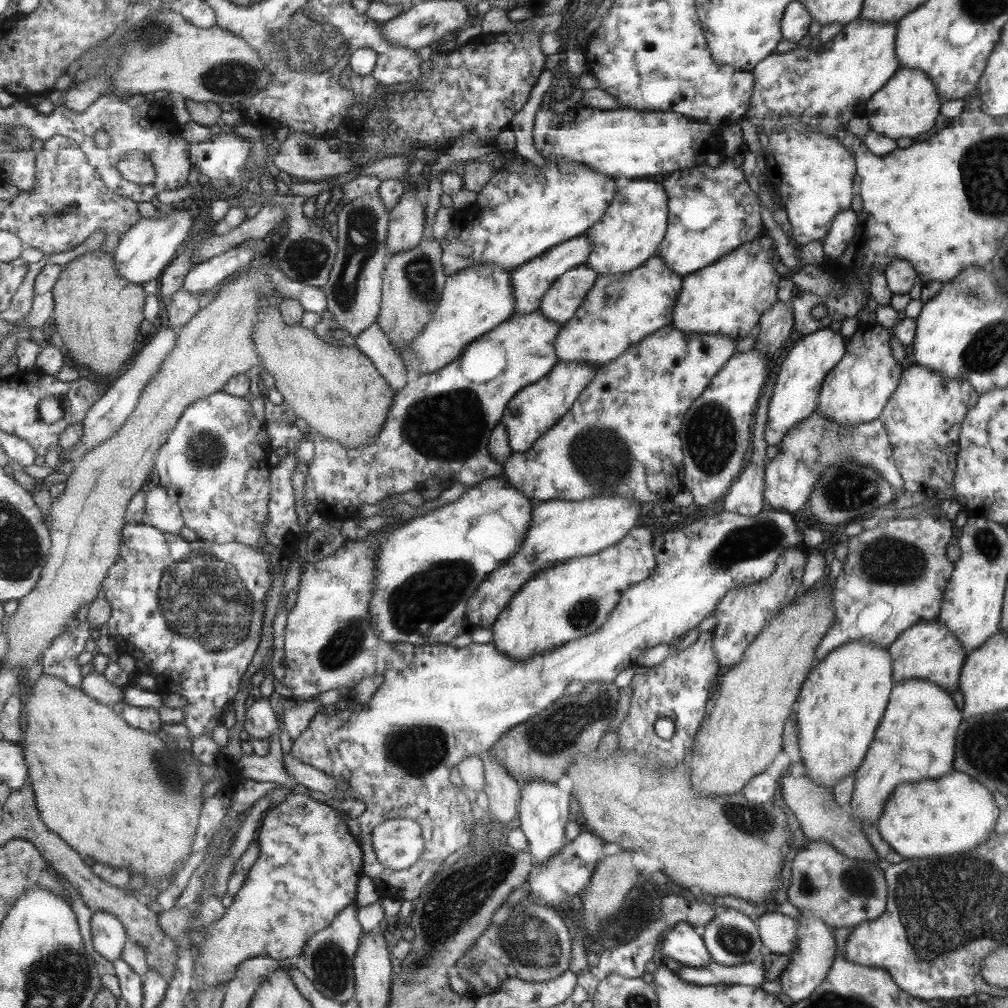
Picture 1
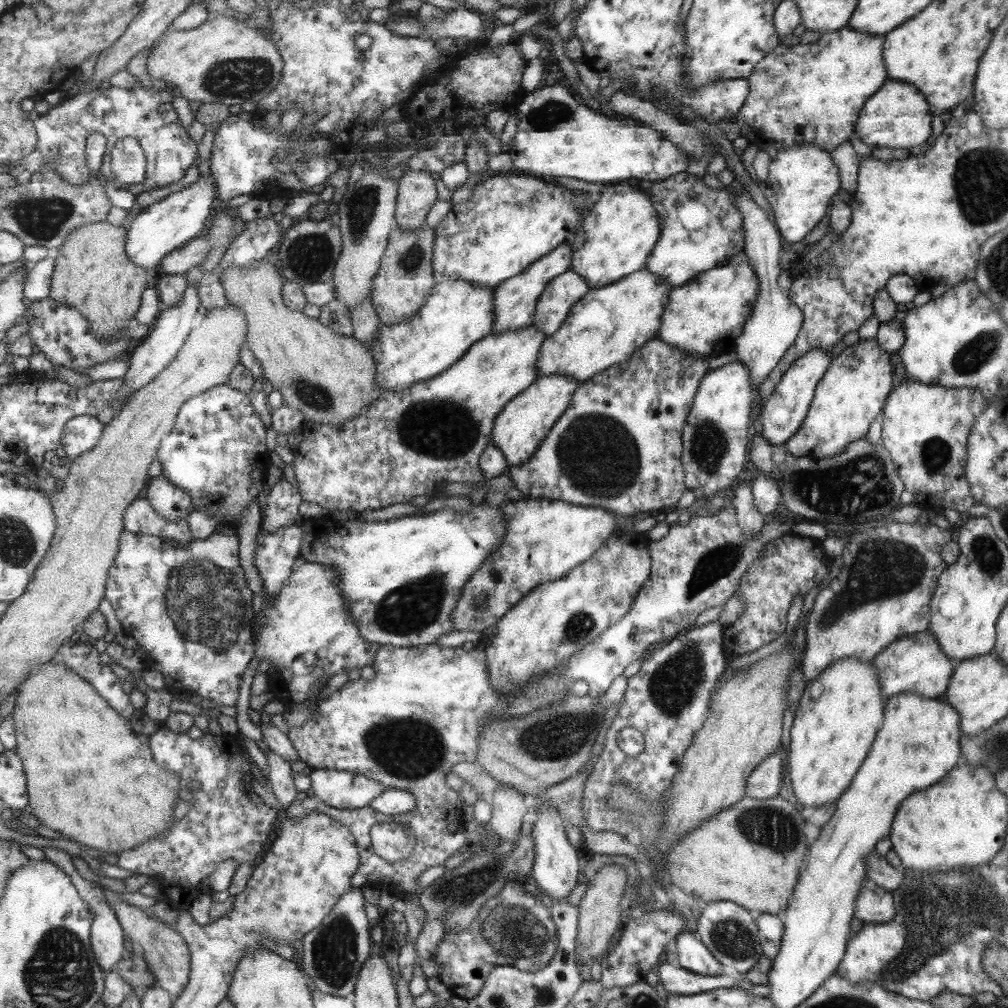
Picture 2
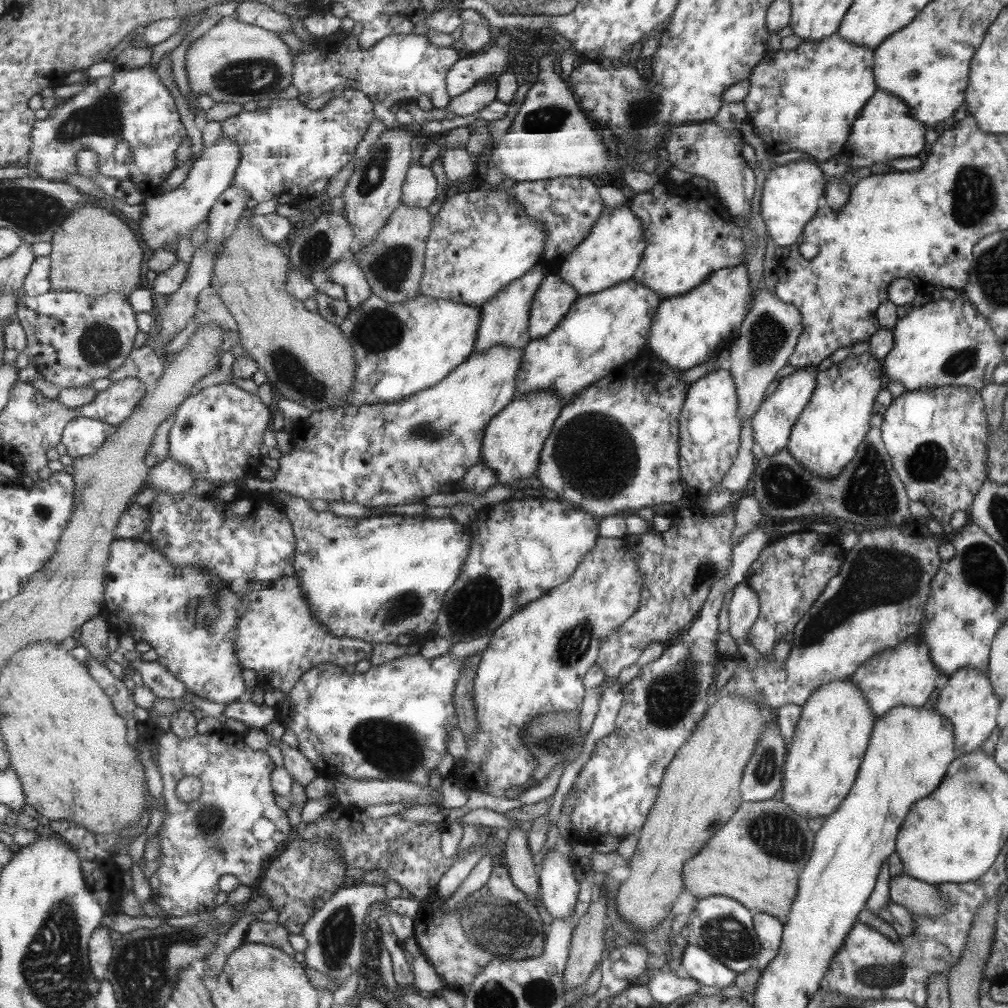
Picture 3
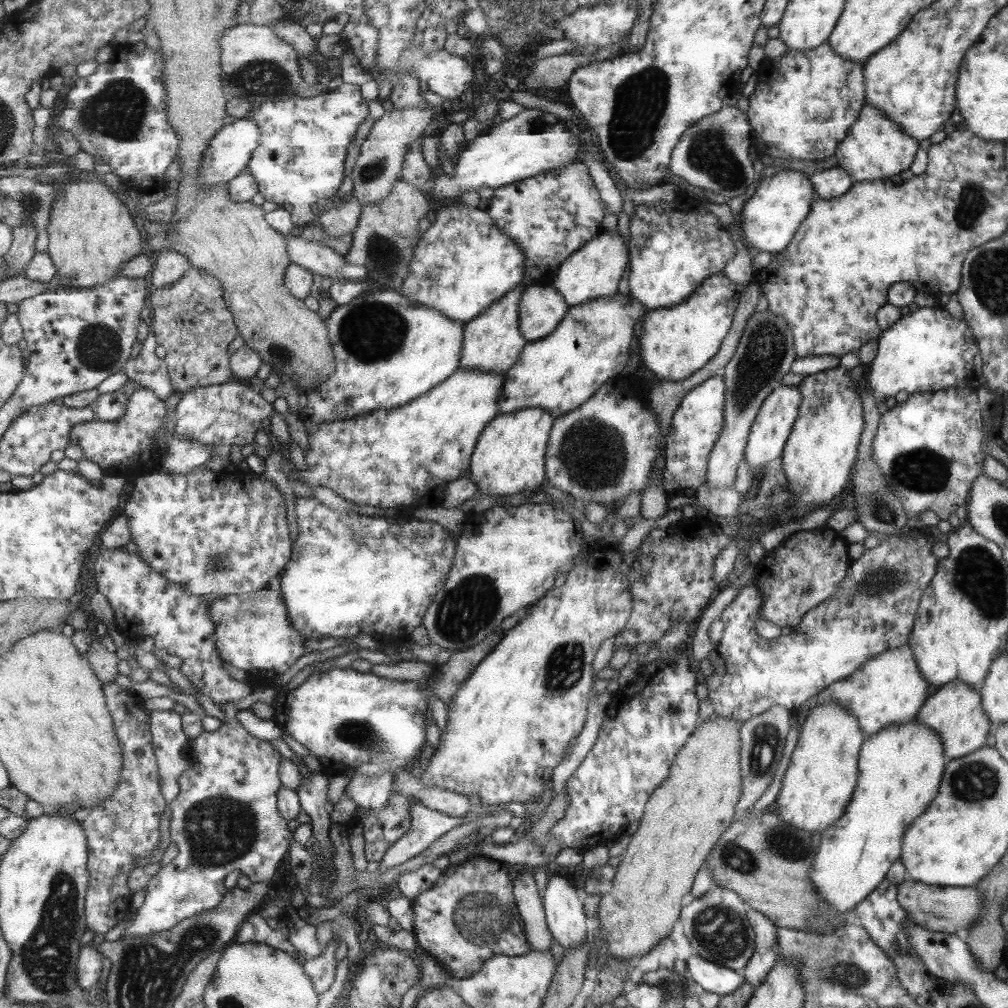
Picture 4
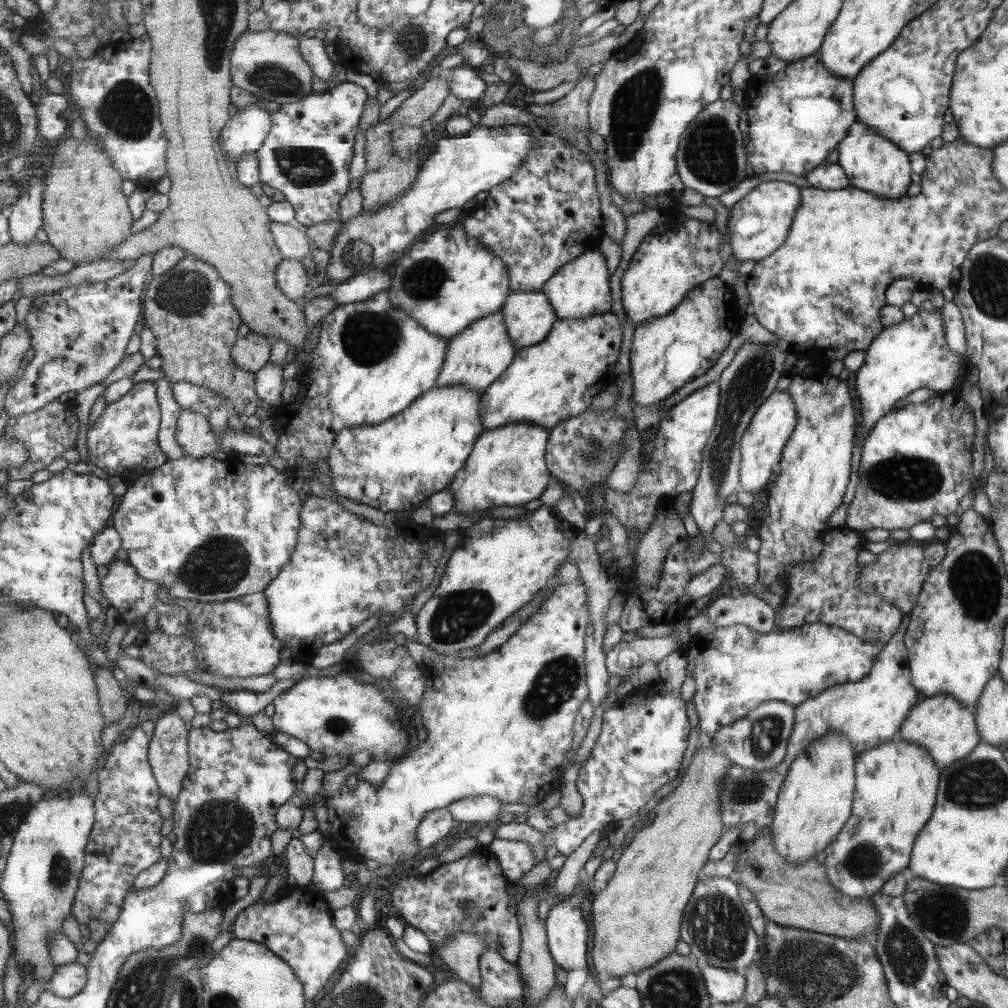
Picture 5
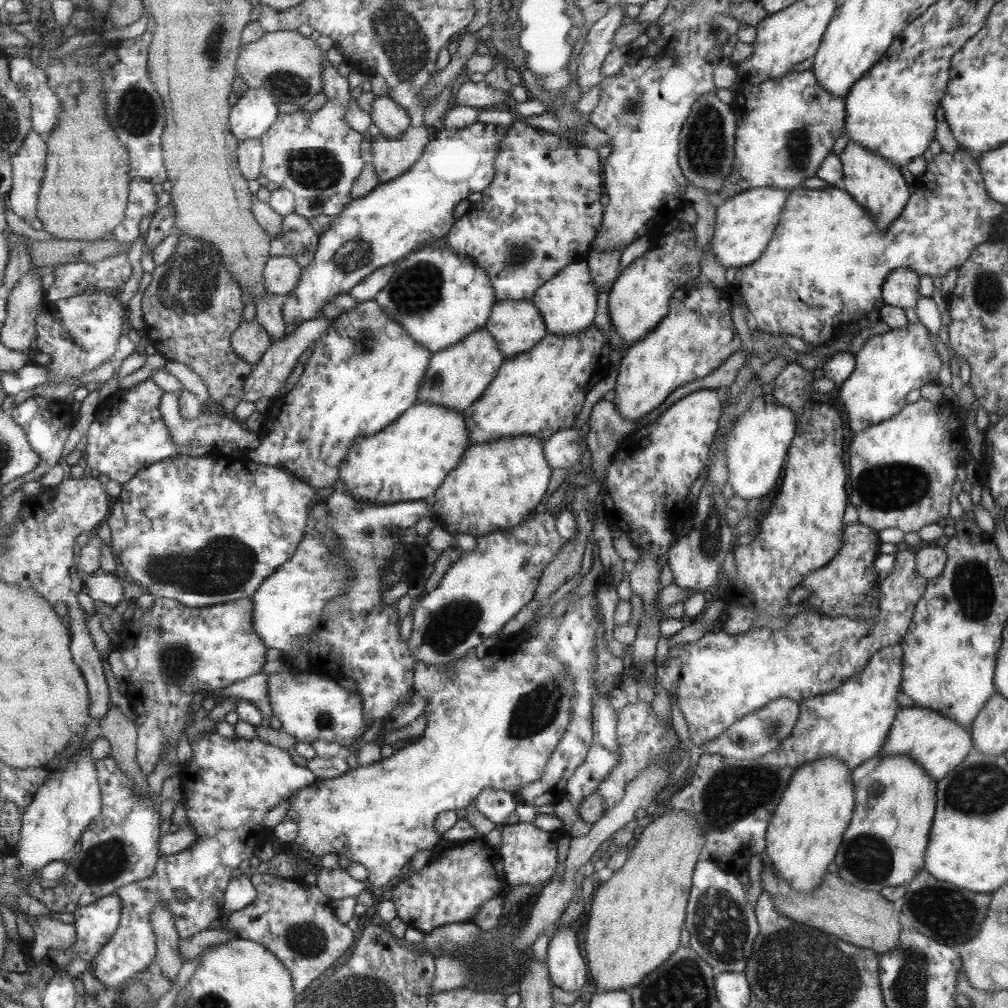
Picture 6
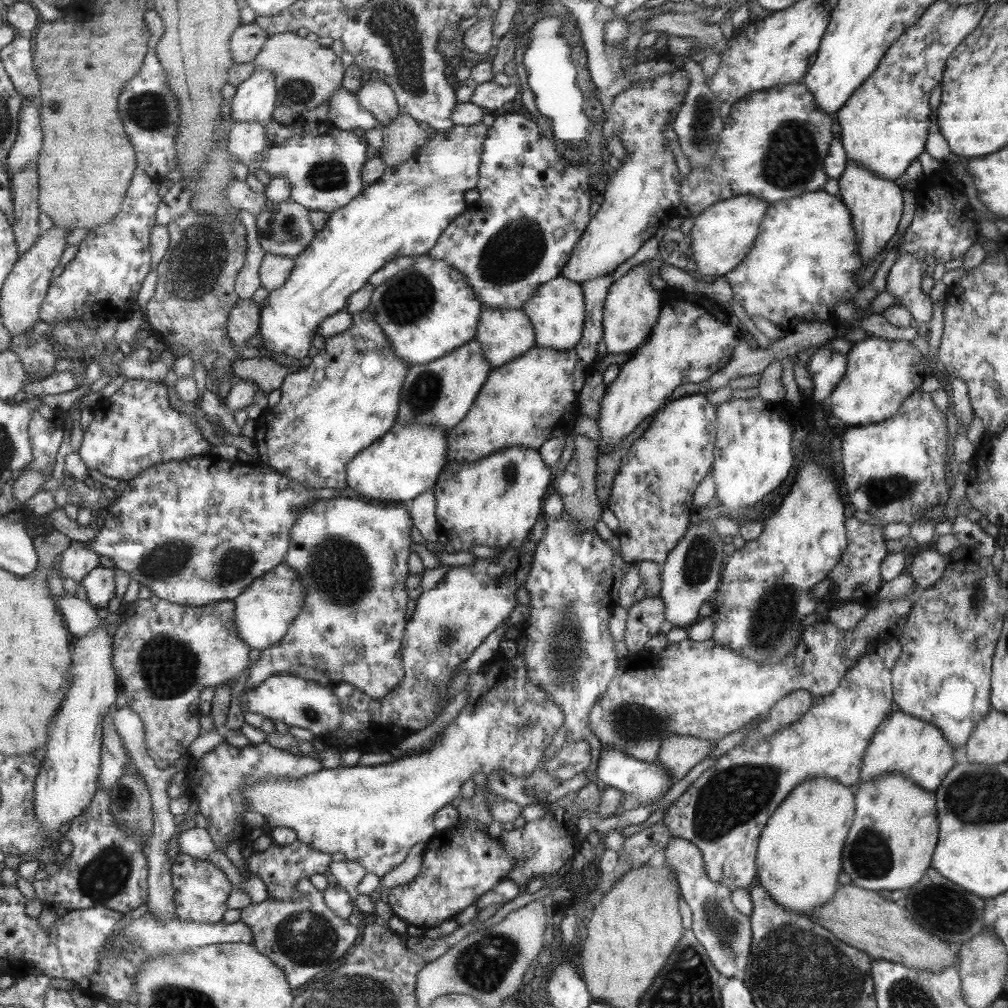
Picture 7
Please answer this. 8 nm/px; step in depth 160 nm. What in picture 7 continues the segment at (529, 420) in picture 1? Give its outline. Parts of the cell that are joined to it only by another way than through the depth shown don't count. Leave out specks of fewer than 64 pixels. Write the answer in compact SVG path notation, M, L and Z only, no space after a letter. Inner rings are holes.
M524 446L500 448L479 461L475 460L473 464L451 462L440 476L438 487L433 490L437 498L436 516L441 534L447 539L443 550L451 554L469 552L473 546L517 550L527 536L530 536L529 532L541 512L543 494L549 482L549 468L542 461L541 454Z

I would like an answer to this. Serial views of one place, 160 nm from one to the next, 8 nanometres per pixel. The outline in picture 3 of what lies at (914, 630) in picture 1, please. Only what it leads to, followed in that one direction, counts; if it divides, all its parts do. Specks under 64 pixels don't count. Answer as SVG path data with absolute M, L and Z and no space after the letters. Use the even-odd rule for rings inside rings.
M915 634L867 659L853 675L849 676L849 680L866 697L871 712L878 718L899 705L925 706L925 702L929 702L927 696L933 692L933 688L937 688L935 684L937 676L939 669L930 659L930 649L920 639L919 634Z

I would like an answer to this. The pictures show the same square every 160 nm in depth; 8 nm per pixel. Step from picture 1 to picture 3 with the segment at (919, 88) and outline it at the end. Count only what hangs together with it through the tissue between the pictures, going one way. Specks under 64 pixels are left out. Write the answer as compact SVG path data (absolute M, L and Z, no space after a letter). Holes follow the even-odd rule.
M877 89L871 98L867 100L866 107L862 108L862 113L855 120L850 130L850 136L846 140L845 146L842 147L841 154L847 155L850 160L850 170L854 168L861 168L866 166L869 168L871 164L876 162L884 163L890 158L907 158L915 157L923 148L925 144L925 128L924 124L914 120L910 116L906 104L894 94Z

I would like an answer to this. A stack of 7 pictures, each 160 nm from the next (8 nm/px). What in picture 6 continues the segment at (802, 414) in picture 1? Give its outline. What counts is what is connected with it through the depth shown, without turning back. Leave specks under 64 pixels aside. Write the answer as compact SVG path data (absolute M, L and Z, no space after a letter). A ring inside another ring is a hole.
M771 394L758 396L734 421L726 438L725 456L727 484L734 496L749 500L769 492L781 474L785 454L789 454L790 444L797 434L797 424L786 406L780 405Z

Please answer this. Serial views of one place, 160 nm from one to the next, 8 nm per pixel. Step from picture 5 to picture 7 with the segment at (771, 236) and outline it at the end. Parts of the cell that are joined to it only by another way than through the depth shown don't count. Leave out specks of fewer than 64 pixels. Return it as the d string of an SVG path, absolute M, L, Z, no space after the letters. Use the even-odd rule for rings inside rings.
M739 195L727 200L711 204L693 218L686 240L689 240L691 259L695 261L699 275L709 275L713 278L733 271L743 259L749 255L754 240L761 229L763 217L766 215L767 201L753 195Z

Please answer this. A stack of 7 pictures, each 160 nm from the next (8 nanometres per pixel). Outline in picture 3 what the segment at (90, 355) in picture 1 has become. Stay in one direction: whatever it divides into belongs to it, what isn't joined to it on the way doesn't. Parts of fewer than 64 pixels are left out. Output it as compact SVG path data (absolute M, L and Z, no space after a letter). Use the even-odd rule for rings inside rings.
M93 199L58 228L51 244L50 281L54 290L81 292L93 299L109 292L120 292L128 297L136 288L147 285L144 277L149 255L143 252L137 234L124 220Z

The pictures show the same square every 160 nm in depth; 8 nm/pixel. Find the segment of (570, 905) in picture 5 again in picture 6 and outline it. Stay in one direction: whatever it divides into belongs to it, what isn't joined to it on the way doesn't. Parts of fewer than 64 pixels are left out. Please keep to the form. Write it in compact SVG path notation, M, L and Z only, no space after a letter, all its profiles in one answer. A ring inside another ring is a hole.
M557 927L549 938L545 966L554 987L565 992L579 991L588 977L583 956L579 954L575 927Z

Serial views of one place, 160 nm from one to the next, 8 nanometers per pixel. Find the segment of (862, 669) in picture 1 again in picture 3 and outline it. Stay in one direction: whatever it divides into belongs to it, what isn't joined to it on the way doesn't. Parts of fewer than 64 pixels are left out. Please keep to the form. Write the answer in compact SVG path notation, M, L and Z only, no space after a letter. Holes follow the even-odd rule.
M845 677L817 688L801 706L795 734L786 749L786 759L782 770L782 788L779 799L804 819L833 814L837 806L846 798L857 778L858 768L870 743L871 731L877 718L871 712L870 704L862 692Z

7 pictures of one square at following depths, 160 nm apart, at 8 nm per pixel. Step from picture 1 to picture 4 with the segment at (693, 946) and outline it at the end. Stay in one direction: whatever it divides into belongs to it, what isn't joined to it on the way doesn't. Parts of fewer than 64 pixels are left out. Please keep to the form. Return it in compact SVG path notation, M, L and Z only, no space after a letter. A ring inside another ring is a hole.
M691 954L691 958L685 961L685 967L692 982L701 986L702 990L720 997L731 994L744 982L744 978L733 970L712 964L699 955Z

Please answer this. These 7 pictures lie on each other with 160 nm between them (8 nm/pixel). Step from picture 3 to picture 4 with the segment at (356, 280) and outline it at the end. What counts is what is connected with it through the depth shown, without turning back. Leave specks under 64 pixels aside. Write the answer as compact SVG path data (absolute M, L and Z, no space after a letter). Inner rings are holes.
M289 235L287 238L292 263L335 281L368 280L367 267L349 264L345 256L327 244L303 239L300 235Z

